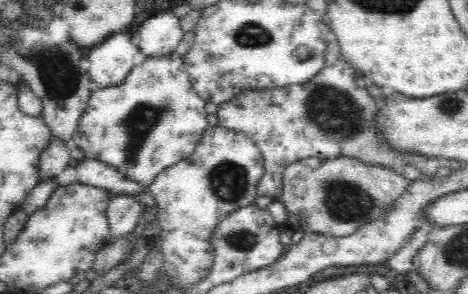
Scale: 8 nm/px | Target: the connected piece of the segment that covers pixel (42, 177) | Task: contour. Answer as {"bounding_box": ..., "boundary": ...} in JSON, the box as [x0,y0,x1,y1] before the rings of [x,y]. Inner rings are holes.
{"bounding_box":[37,138,74,184],"boundary":[[[51,138],[46,150],[42,150],[38,163],[37,184],[44,184],[54,178],[61,179],[68,174],[74,163],[69,156],[71,146]]]}

